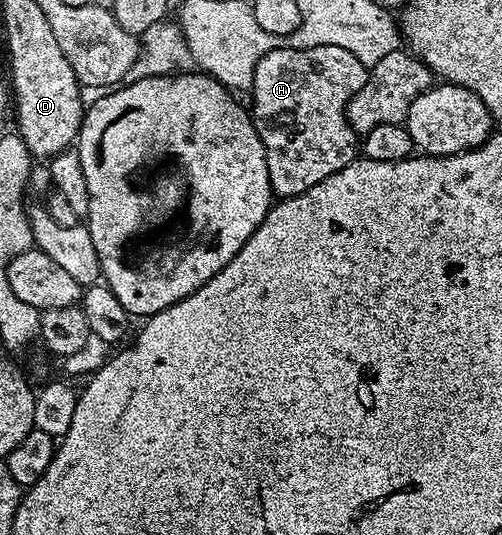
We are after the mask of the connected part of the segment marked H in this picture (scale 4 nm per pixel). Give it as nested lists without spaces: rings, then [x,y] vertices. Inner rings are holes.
[[[284,44],[264,56],[254,68],[253,82],[250,87],[252,123],[266,152],[266,168],[270,176],[273,195],[283,200],[293,198],[310,188],[314,188],[326,176],[334,176],[358,158],[358,135],[348,123],[350,100],[366,84],[369,67],[364,66],[358,57],[345,48],[332,46],[306,47],[293,49]]]

